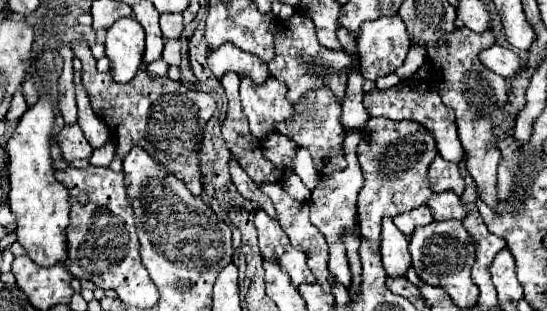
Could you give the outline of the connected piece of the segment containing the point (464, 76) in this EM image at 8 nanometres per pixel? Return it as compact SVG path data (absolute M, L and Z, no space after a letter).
M458 28L456 32L442 36L442 40L438 42L438 46L434 46L434 48L428 50L430 52L428 58L430 58L430 62L434 62L434 74L438 74L438 78L436 78L436 90L440 92L442 102L456 112L458 136L460 136L460 142L462 142L464 152L466 152L466 170L470 172L470 176L476 182L480 200L484 200L496 212L496 208L500 204L498 194L496 194L496 172L498 172L498 162L500 162L502 154L500 154L500 150L496 146L498 136L494 132L496 130L510 132L512 130L512 118L506 112L506 106L508 106L508 86L506 86L506 80L502 76L494 74L492 70L486 70L486 66L482 66L482 62L478 58L478 54L482 50L490 48L492 44L494 44L494 34L490 30L488 32L482 32L482 34L476 34L472 30Z

